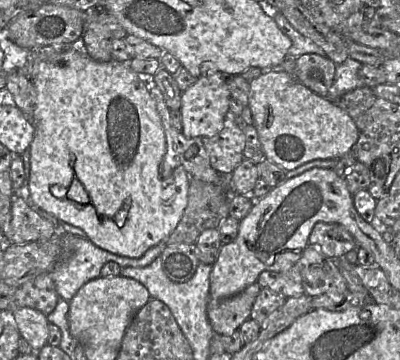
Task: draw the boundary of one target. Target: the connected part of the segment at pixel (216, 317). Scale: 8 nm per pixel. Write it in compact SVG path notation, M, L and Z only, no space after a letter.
M254 283L235 296L220 300L210 299L207 317L214 334L231 335L250 319L253 304L260 290L260 286Z

